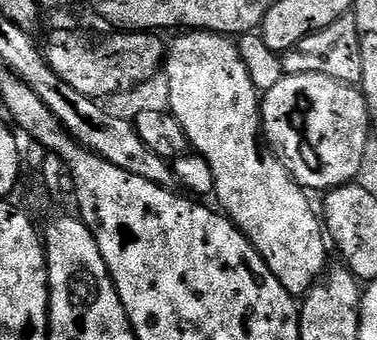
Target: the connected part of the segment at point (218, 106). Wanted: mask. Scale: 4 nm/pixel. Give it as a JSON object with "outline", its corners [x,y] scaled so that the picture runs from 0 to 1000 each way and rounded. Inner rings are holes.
{"outline":[[[496,91],[475,109],[464,124],[451,124],[448,153],[438,168],[438,218],[443,215],[443,285],[454,294],[448,329],[475,356],[480,374],[488,376],[491,397],[499,403],[504,435],[515,441],[525,459],[549,474],[554,491],[565,503],[565,538],[570,562],[568,588],[581,588],[578,612],[618,653],[647,691],[666,706],[666,724],[674,726],[703,762],[703,774],[716,785],[743,826],[751,829],[764,856],[775,868],[812,865],[828,838],[838,835],[859,812],[867,779],[867,721],[873,732],[873,709],[862,694],[862,662],[851,647],[849,629],[825,606],[817,559],[788,541],[772,509],[748,485],[729,462],[727,450],[708,435],[700,406],[692,400],[692,265],[671,244],[671,232],[660,221],[660,209],[645,182],[645,162],[634,153],[634,135],[610,106],[586,97],[554,97],[546,91]]]}

